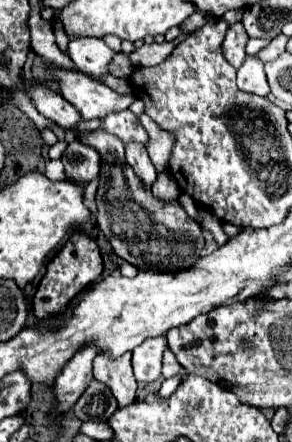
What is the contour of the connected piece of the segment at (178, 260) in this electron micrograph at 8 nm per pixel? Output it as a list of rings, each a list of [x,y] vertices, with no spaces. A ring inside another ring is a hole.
[[[102,129],[84,131],[78,133],[78,137],[82,143],[98,149],[102,157],[100,187],[96,193],[96,221],[100,221],[100,231],[108,237],[110,245],[114,247],[114,253],[142,271],[188,269],[192,263],[196,263],[204,247],[200,225],[186,215],[178,201],[164,203],[154,199],[150,191],[142,189],[142,183],[134,175],[132,167],[126,167],[122,141]]]

